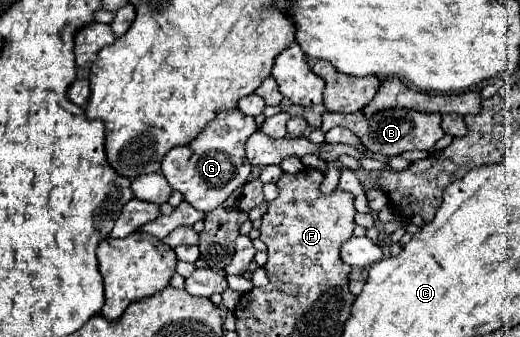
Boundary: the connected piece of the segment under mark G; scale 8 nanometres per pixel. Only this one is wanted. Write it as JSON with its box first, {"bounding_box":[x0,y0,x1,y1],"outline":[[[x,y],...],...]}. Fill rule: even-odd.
{"bounding_box":[161,108,257,212],"outline":[[[239,108],[219,114],[189,146],[177,146],[161,162],[161,174],[173,190],[179,190],[189,204],[201,212],[211,212],[223,204],[231,192],[243,186],[251,174],[251,164],[245,158],[245,142],[257,132],[253,116],[245,116]]]}

